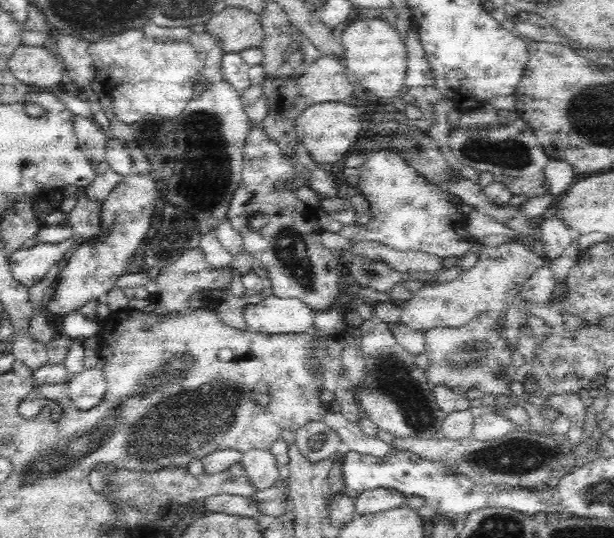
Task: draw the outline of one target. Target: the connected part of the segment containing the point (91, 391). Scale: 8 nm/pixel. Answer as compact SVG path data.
M85 368L70 376L66 385L69 400L81 412L97 407L107 393L104 368Z

